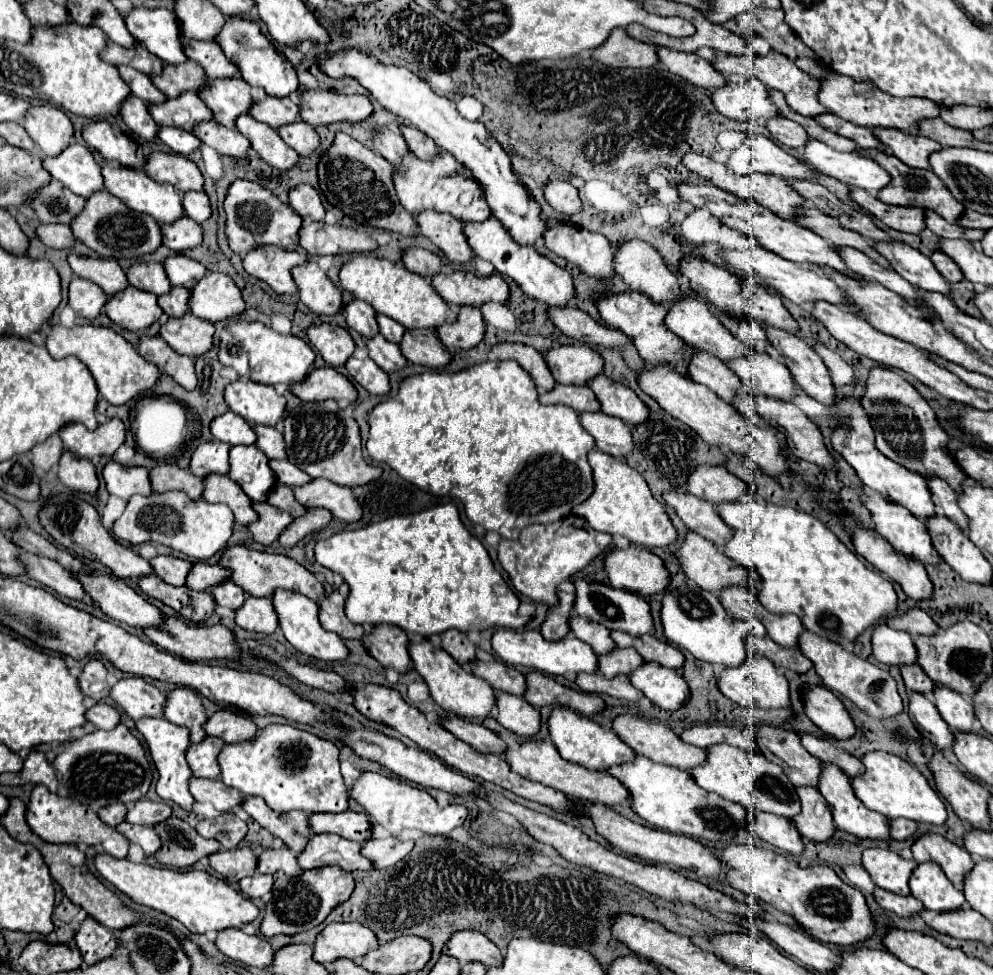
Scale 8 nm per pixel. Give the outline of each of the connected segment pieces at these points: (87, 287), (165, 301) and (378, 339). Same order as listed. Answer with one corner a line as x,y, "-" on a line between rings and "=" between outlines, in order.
74,276
68,290
68,306
80,316
80,318
96,318
100,314
100,308
106,304
108,296
104,290
100,290
90,280
=
172,286
172,292
168,292
166,296
158,296
158,304
168,316
178,316
180,318
190,310
188,290
180,288
180,286
=
376,334
374,338
366,340
366,346
370,350
370,358
384,370
384,372
394,372
404,368
406,358
402,356
398,344
392,344
388,340
384,340
384,336

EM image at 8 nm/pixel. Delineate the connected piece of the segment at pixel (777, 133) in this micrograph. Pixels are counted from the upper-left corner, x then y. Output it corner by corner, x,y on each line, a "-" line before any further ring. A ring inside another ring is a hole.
774,118
768,122
766,128
772,132
772,136
778,142
782,142
790,148
796,148
796,150
802,148
804,144
808,144
808,140
812,140
806,136
804,128
800,128
796,122
788,122
786,118

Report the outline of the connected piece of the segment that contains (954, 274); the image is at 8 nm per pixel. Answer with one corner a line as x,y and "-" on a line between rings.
934,252
932,256
930,256
930,260
934,262
934,266
938,268
938,272
948,280
948,282
960,282
960,280
964,280
964,274
960,272
960,268
958,268
958,264
954,262
954,260
950,260
944,252

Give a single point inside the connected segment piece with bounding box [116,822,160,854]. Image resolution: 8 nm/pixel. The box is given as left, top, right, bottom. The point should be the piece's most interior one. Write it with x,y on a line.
146,836

